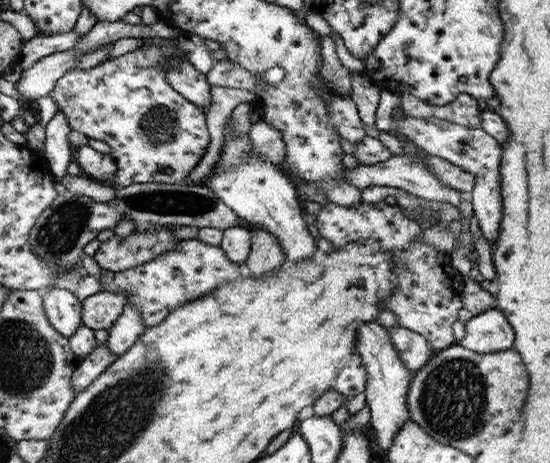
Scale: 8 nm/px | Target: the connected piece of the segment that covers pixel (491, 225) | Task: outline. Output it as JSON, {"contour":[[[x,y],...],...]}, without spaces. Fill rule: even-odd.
{"contour":[[[403,113],[402,118],[398,118],[394,123],[394,127],[396,135],[401,139],[415,144],[427,155],[437,156],[461,167],[475,178],[473,189],[469,193],[473,215],[477,219],[481,237],[489,245],[492,244],[499,236],[499,220],[501,220],[500,175],[498,174],[501,146],[480,128],[455,125],[437,118],[414,118]]]}

